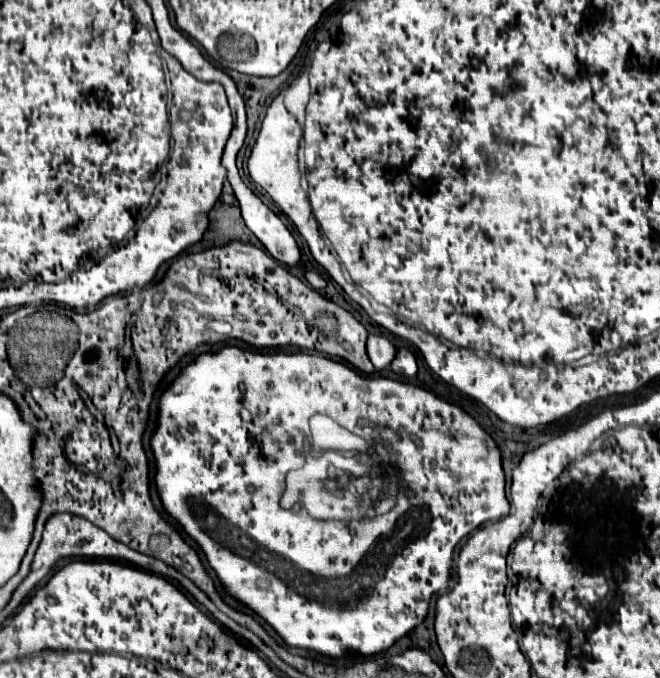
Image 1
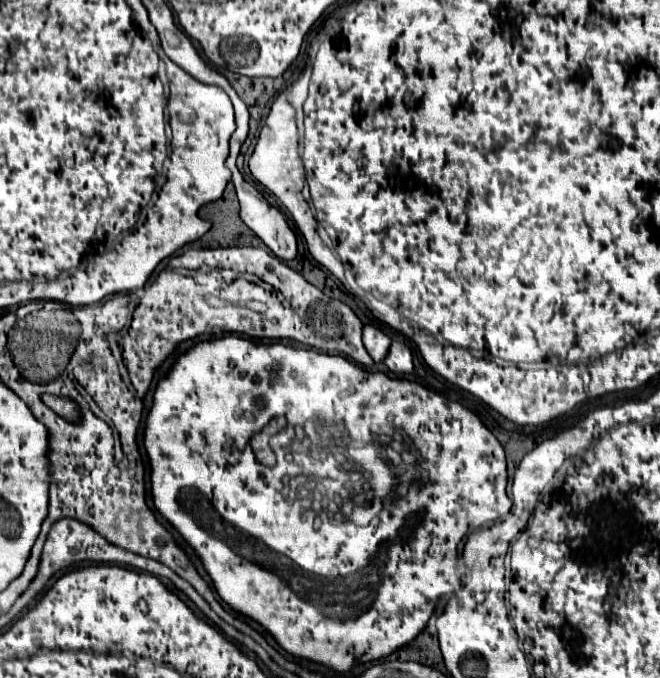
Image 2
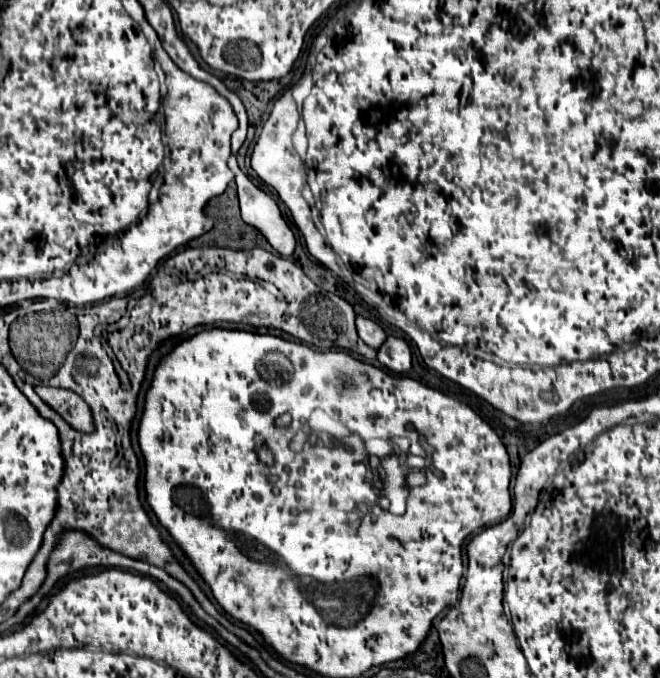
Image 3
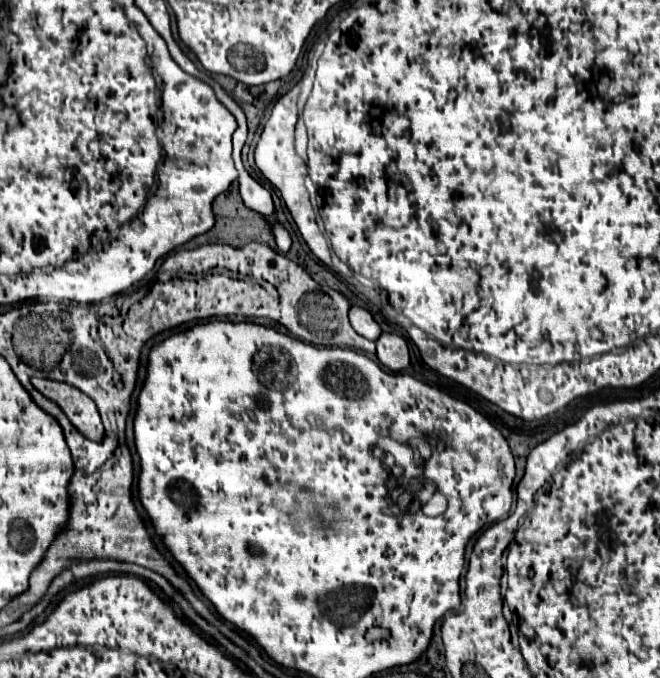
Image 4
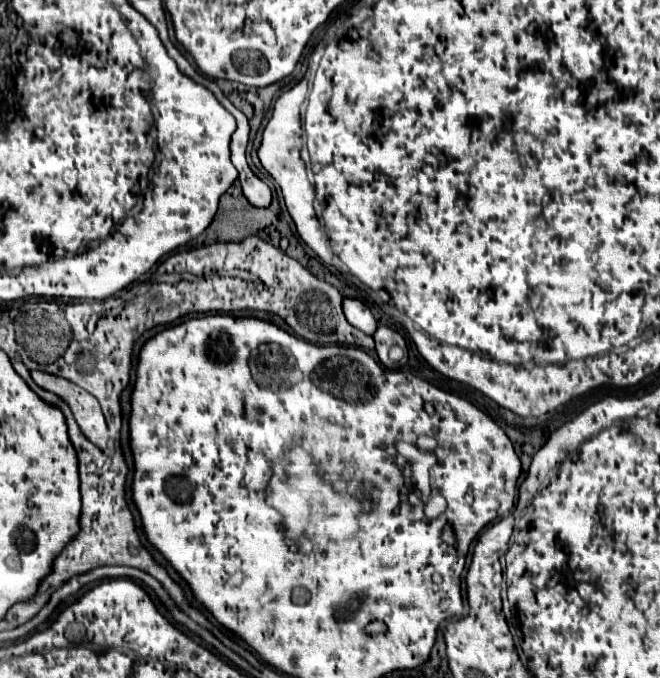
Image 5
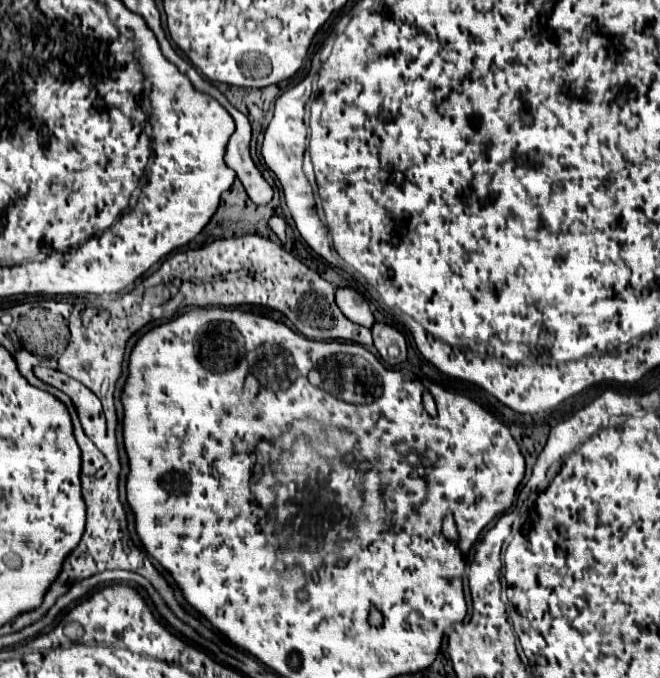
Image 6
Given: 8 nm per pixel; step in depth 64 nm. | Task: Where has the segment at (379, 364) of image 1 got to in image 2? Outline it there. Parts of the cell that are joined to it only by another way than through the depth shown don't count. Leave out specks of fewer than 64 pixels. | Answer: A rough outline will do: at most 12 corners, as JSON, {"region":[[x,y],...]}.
{"region":[[364,326],[364,346],[372,360],[384,362],[392,340],[374,326]]}

